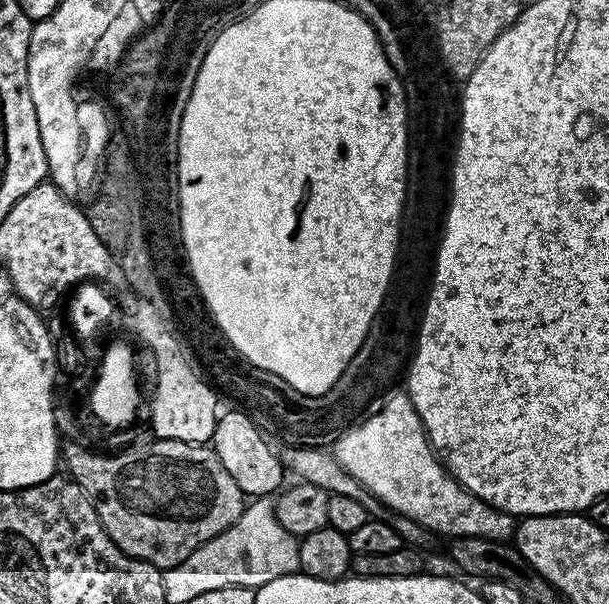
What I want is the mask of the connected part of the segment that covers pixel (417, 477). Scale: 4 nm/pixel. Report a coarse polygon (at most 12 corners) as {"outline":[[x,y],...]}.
{"outline":[[408,393],[341,435],[382,507],[450,539],[514,537],[430,446]]}

